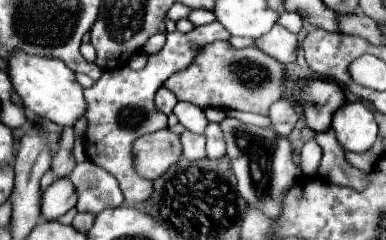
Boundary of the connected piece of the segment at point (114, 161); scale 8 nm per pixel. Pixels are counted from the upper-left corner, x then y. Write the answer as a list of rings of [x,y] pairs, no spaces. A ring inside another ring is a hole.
[[[211,23],[203,27],[195,27],[189,33],[173,31],[167,33],[167,43],[161,51],[149,55],[147,65],[139,71],[133,71],[129,67],[121,69],[111,69],[103,71],[101,79],[95,81],[91,89],[85,89],[85,99],[87,99],[87,135],[85,135],[85,153],[87,159],[93,161],[95,165],[103,167],[109,171],[117,181],[119,187],[125,195],[125,205],[133,205],[137,201],[145,201],[151,195],[151,181],[139,177],[133,169],[133,157],[131,157],[131,143],[145,135],[145,133],[155,133],[159,129],[167,129],[167,115],[161,111],[155,111],[153,97],[163,83],[187,69],[189,63],[193,63],[195,55],[199,53],[201,47],[213,41],[227,41],[231,35],[221,23]]]

